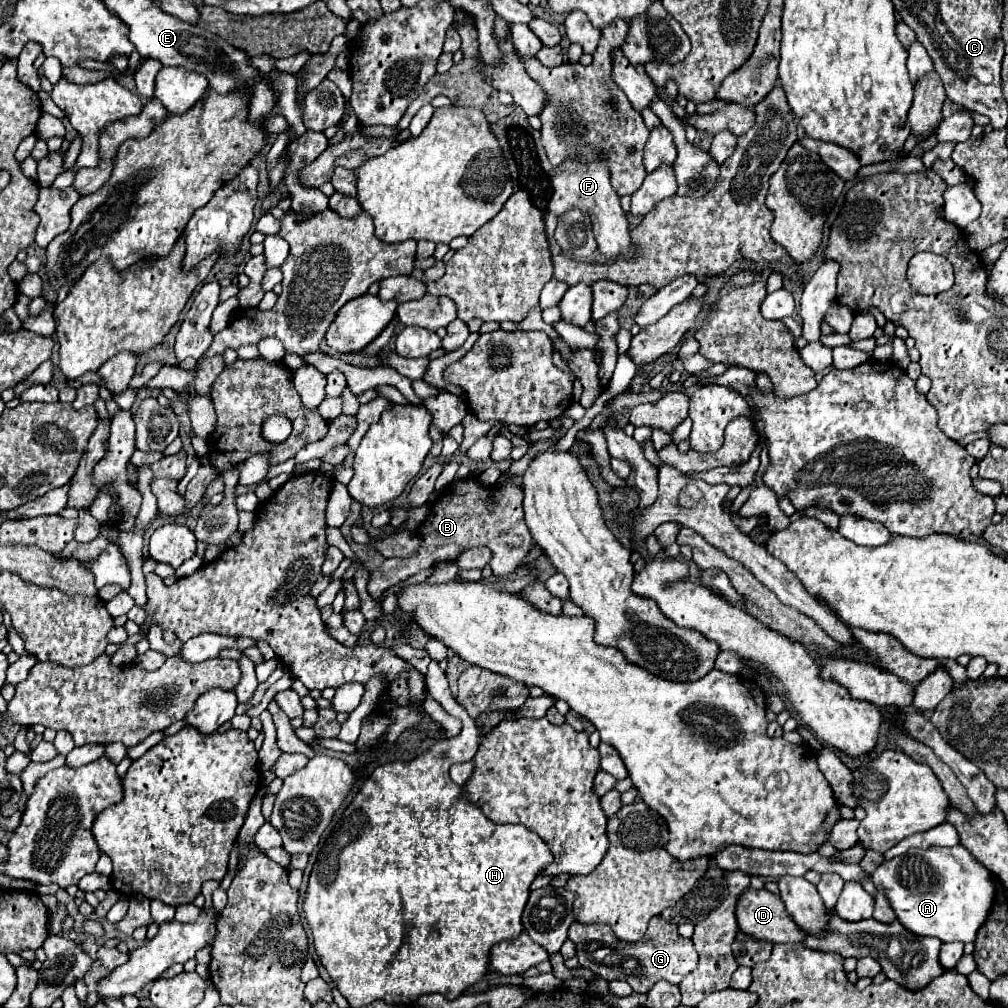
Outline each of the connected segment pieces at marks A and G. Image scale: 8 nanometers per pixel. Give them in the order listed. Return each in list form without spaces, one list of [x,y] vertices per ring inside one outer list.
[[[931,846],[931,848],[911,848],[905,854],[883,862],[873,874],[873,884],[877,892],[883,892],[889,898],[889,904],[893,906],[897,920],[913,934],[919,936],[933,936],[939,938],[941,942],[973,942],[977,930],[983,926],[991,904],[995,896],[993,882],[989,878],[989,870],[981,868],[981,864],[965,850],[965,846],[953,846],[953,848],[943,848],[943,846]]]
[[[655,916],[649,922],[647,934],[639,942],[623,942],[611,930],[605,932],[601,924],[579,924],[573,922],[569,928],[569,940],[577,946],[577,958],[583,968],[593,970],[597,976],[605,980],[625,980],[631,984],[633,992],[649,992],[659,980],[667,980],[671,984],[679,984],[691,970],[697,968],[697,952],[693,950],[693,942],[679,936],[677,926],[665,922]]]

